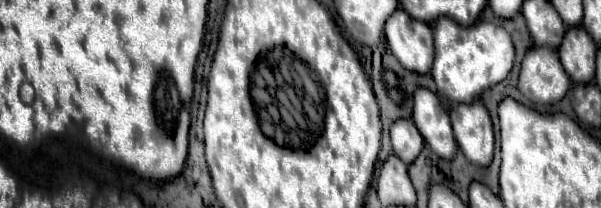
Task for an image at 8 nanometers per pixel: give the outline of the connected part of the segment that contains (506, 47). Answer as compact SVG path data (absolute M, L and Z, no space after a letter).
M440 18L434 24L434 44L436 58L432 66L432 78L438 92L452 102L470 104L474 98L480 98L484 90L502 82L514 64L514 44L510 34L498 22L480 20L474 26L464 28L454 20Z

